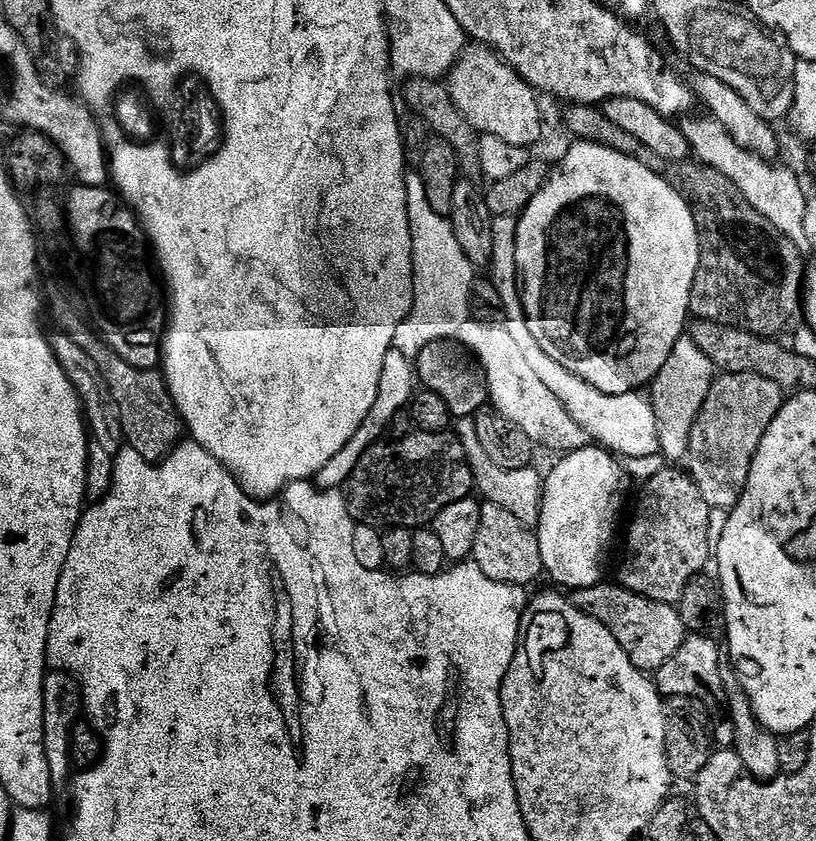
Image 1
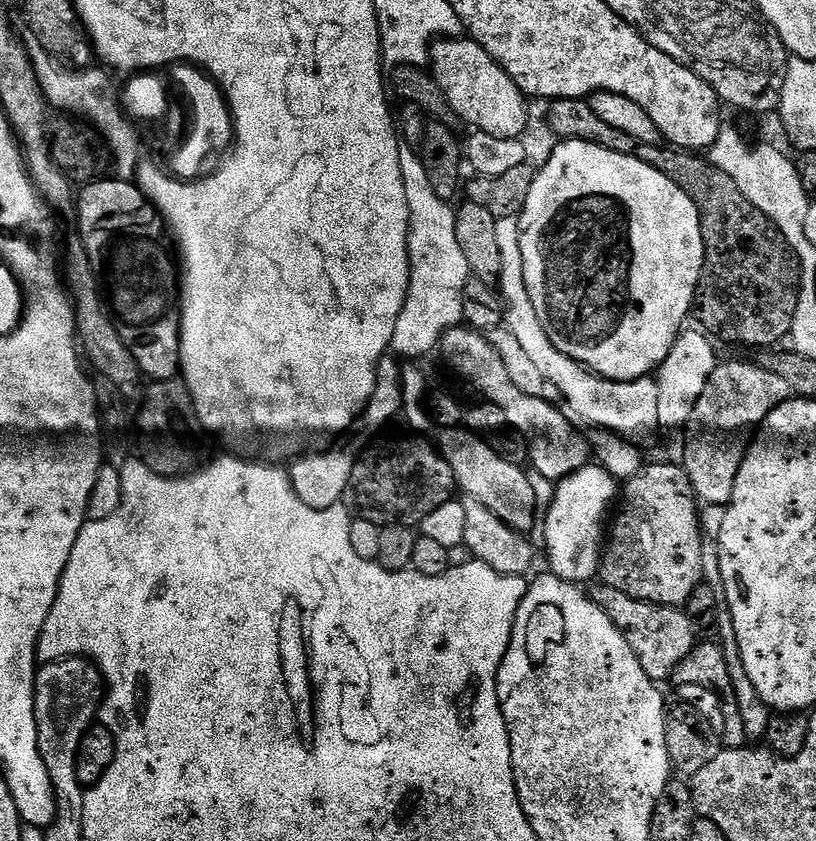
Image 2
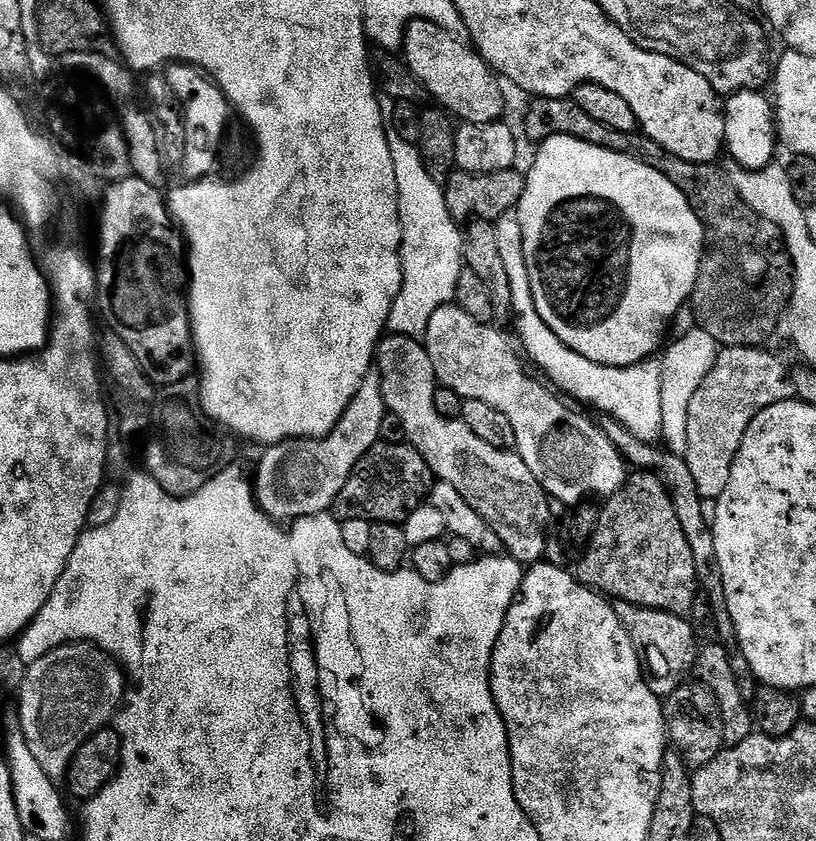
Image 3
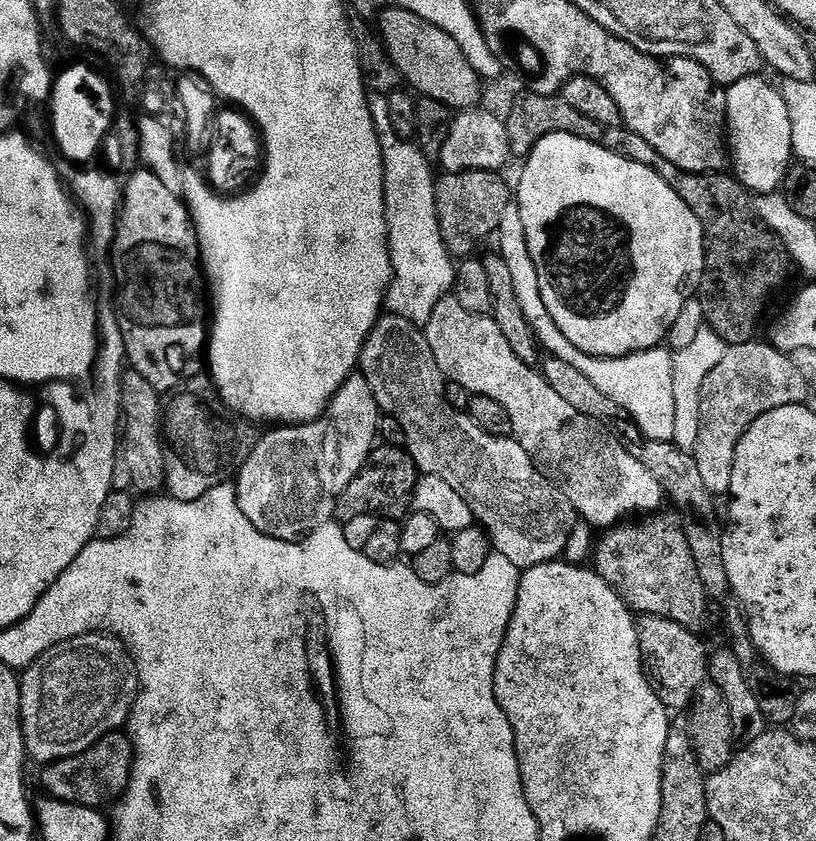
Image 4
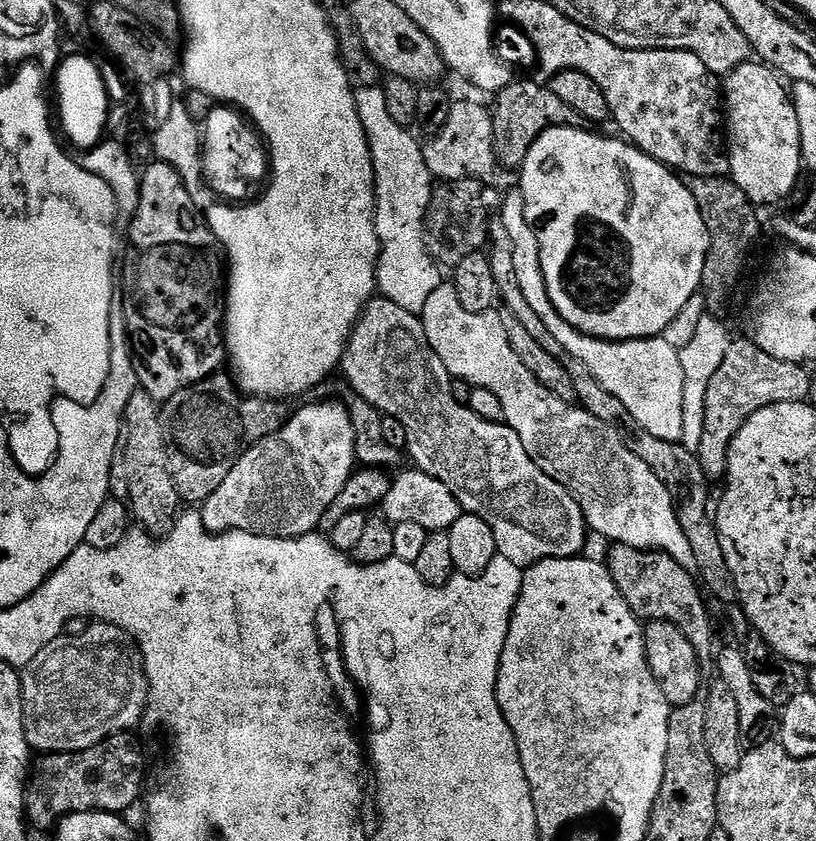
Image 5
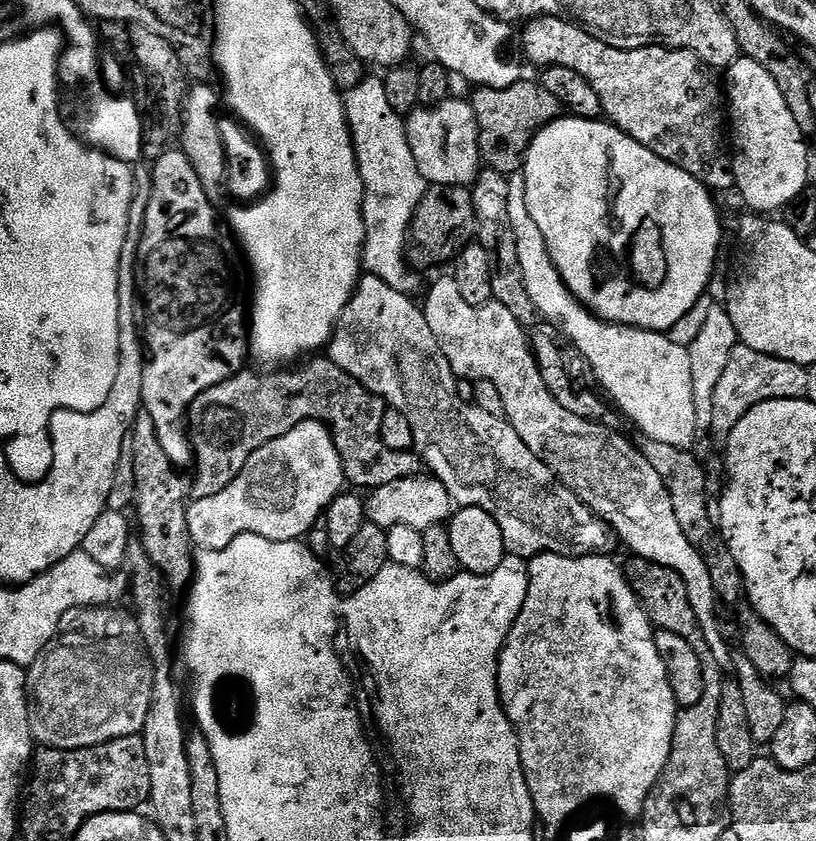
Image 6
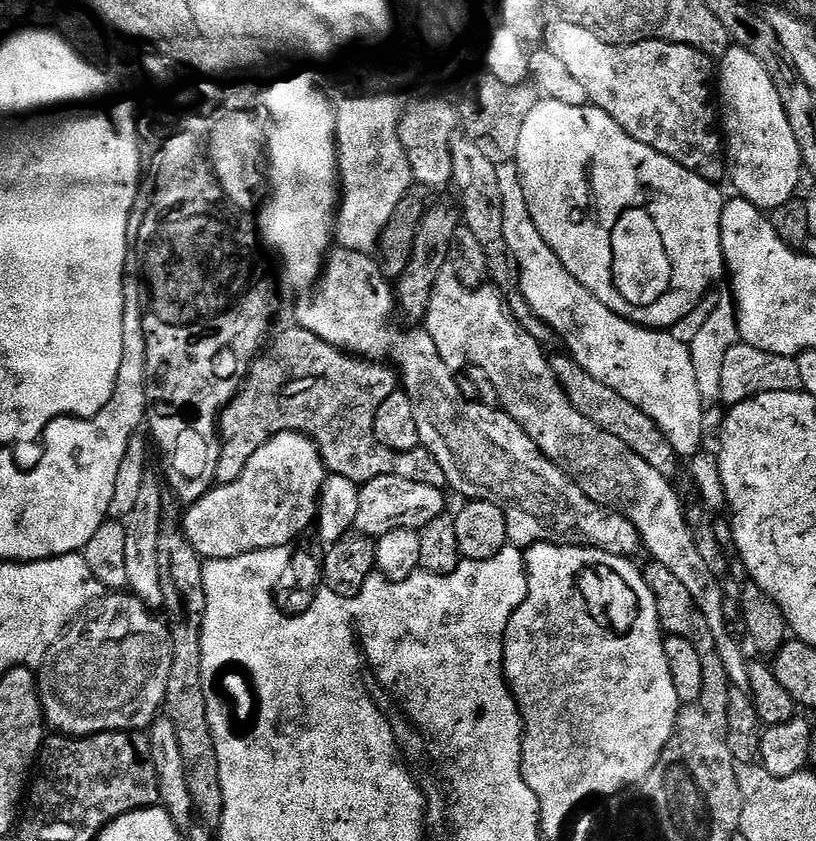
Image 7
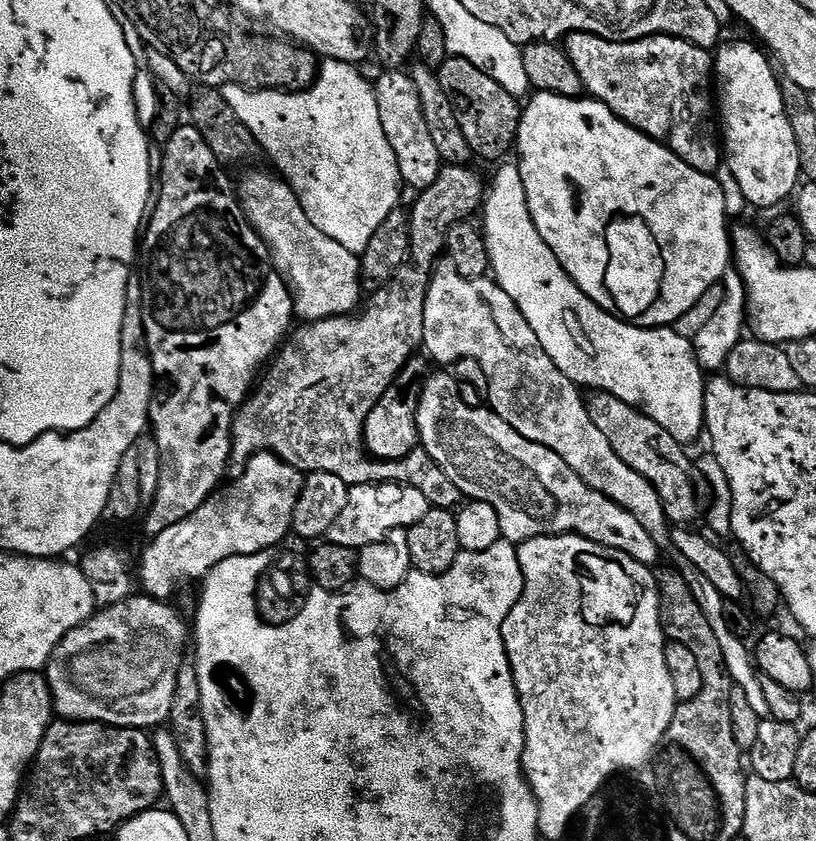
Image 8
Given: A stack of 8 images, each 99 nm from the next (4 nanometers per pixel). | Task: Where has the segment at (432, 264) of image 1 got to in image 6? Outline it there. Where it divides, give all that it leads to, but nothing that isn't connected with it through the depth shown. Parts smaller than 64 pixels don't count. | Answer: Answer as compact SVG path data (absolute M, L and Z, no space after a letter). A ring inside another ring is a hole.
M365 78L361 84L354 86L344 96L344 112L348 116L348 128L352 131L352 145L356 151L358 170L362 174L364 187L364 262L363 271L374 278L382 278L386 286L394 286L399 292L415 293L420 280L408 269L408 260L404 251L410 248L410 229L412 215L418 210L426 191L426 182L418 170L418 162L414 162L414 154L410 154L410 142L406 120L401 113L390 106L386 98L386 86L383 79Z

